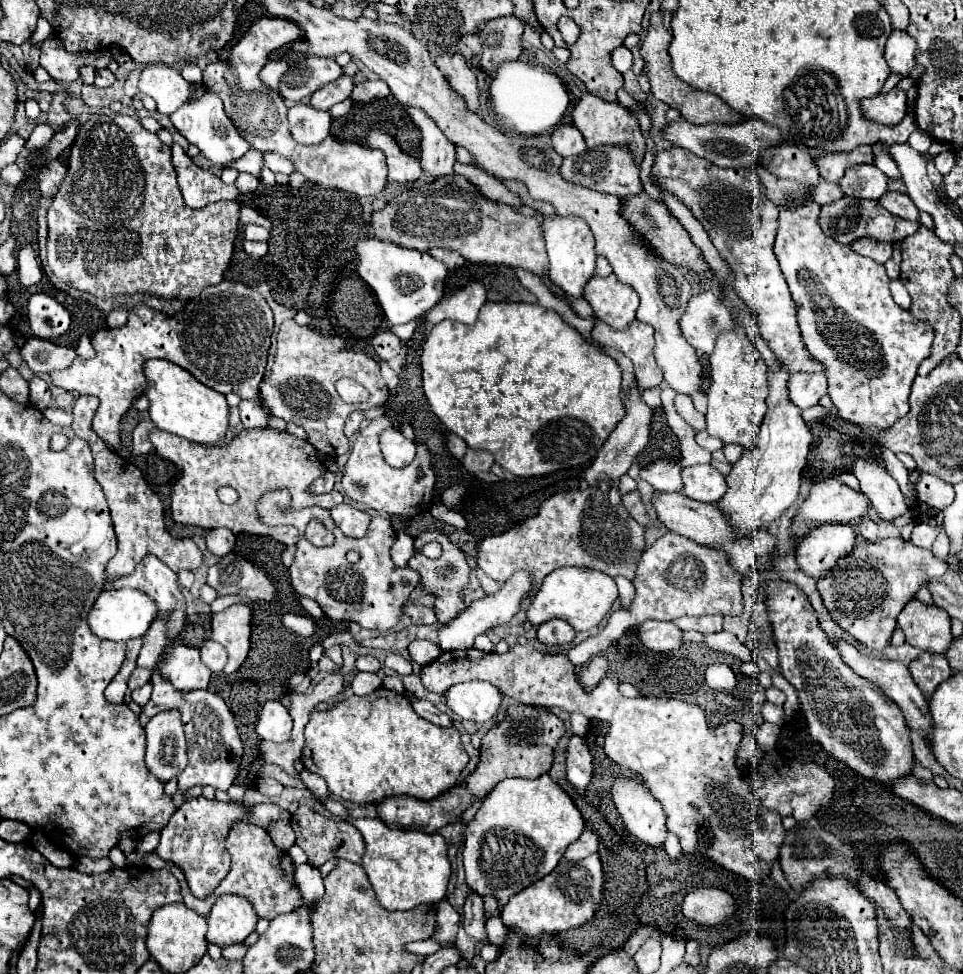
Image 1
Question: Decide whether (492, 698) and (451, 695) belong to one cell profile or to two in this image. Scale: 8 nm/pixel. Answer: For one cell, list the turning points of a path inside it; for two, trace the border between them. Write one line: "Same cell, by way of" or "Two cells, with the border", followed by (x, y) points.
Same cell, by way of (471, 693)

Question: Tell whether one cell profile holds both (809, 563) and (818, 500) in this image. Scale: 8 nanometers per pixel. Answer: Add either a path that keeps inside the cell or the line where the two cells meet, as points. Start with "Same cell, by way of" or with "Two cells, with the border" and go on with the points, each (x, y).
Two cells, with the border (796, 548), (798, 542), (801, 541), (802, 538), (805, 538), (813, 529), (817, 529), (818, 526), (838, 524), (853, 525)

